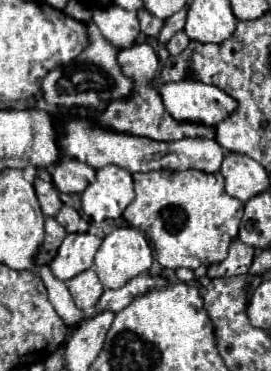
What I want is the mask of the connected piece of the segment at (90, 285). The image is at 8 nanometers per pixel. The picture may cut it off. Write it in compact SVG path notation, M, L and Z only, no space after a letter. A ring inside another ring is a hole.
M92 269L78 273L76 277L66 281L66 287L70 291L70 295L74 297L76 305L84 311L84 313L92 313L94 305L98 303L100 295L102 295L102 285L96 277L96 273Z

